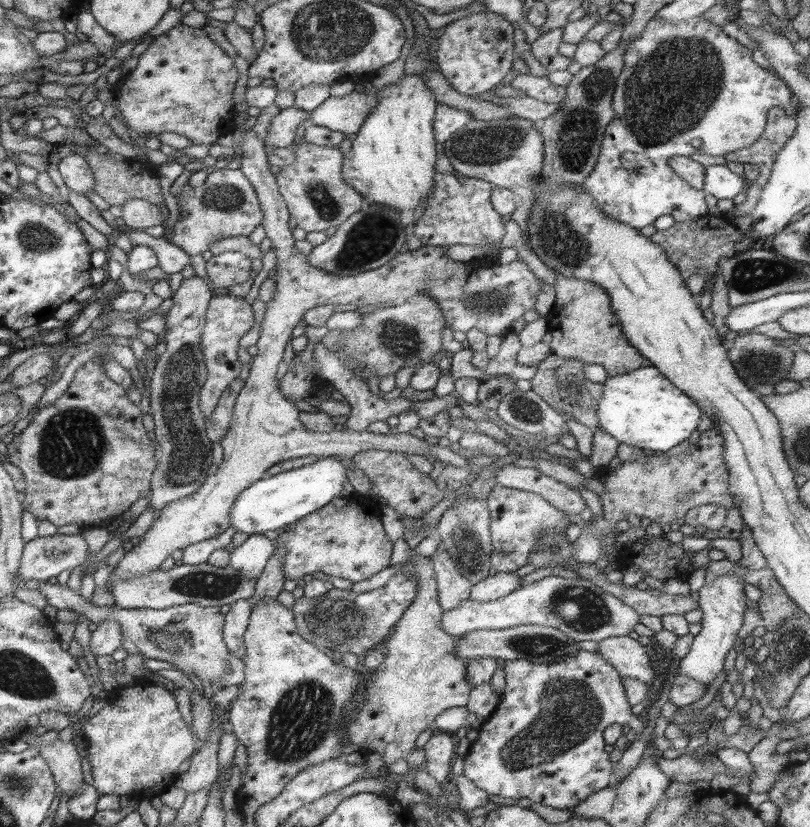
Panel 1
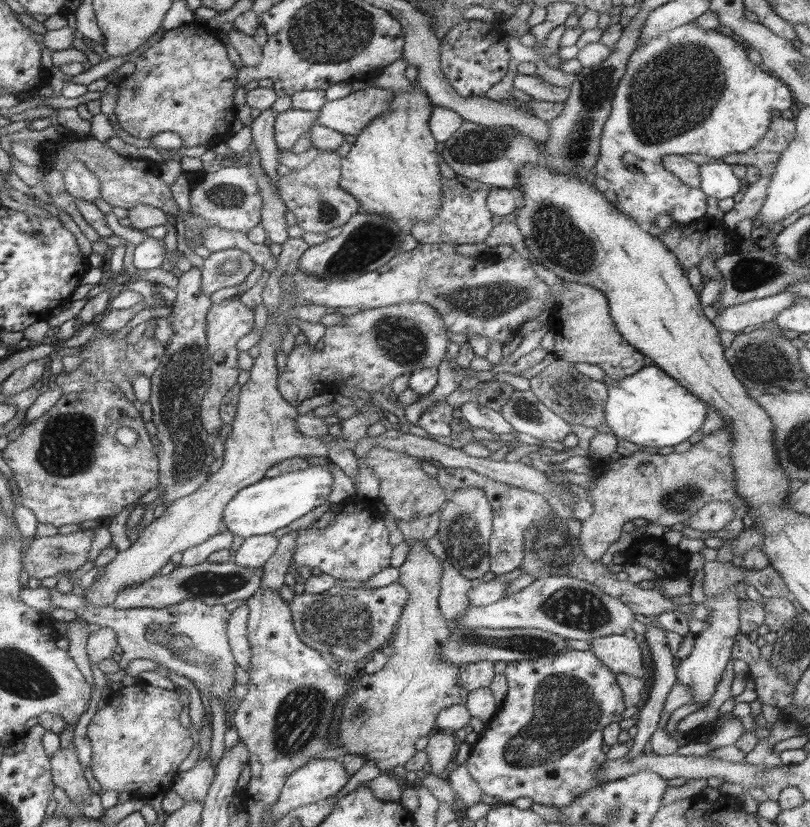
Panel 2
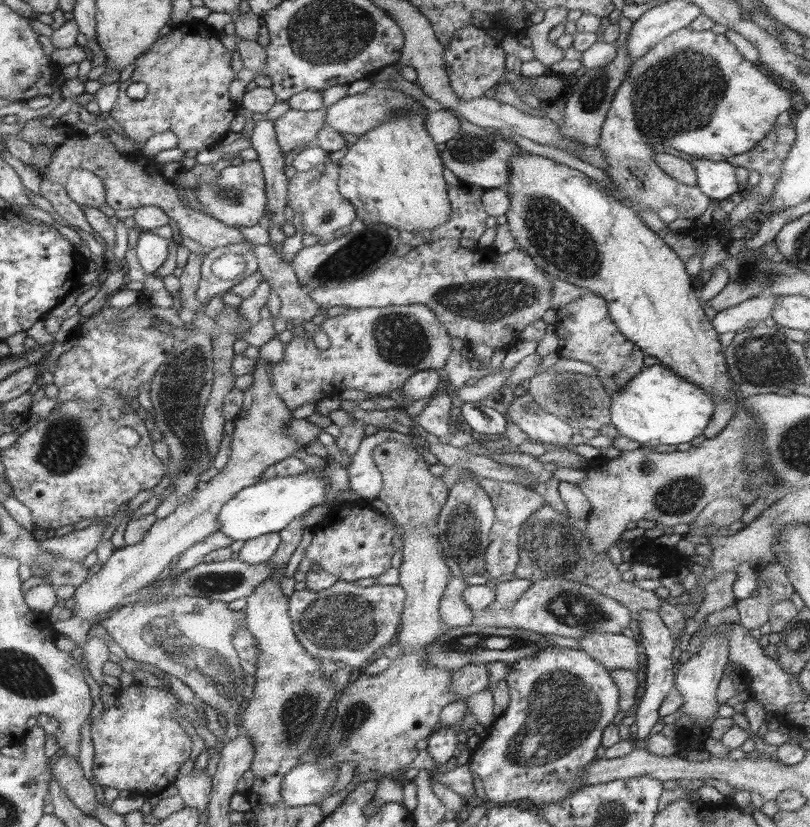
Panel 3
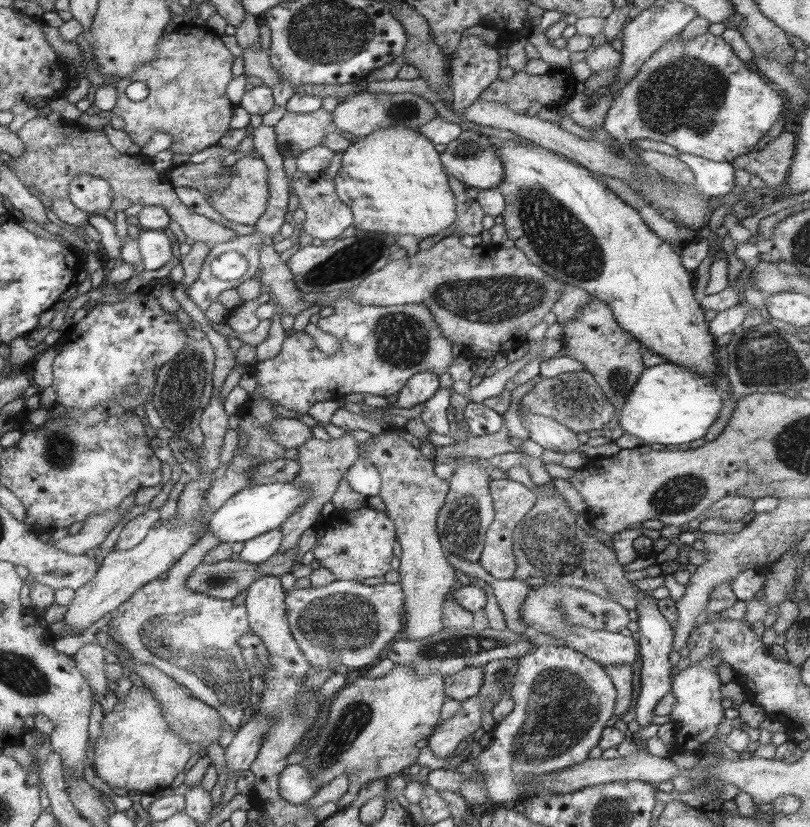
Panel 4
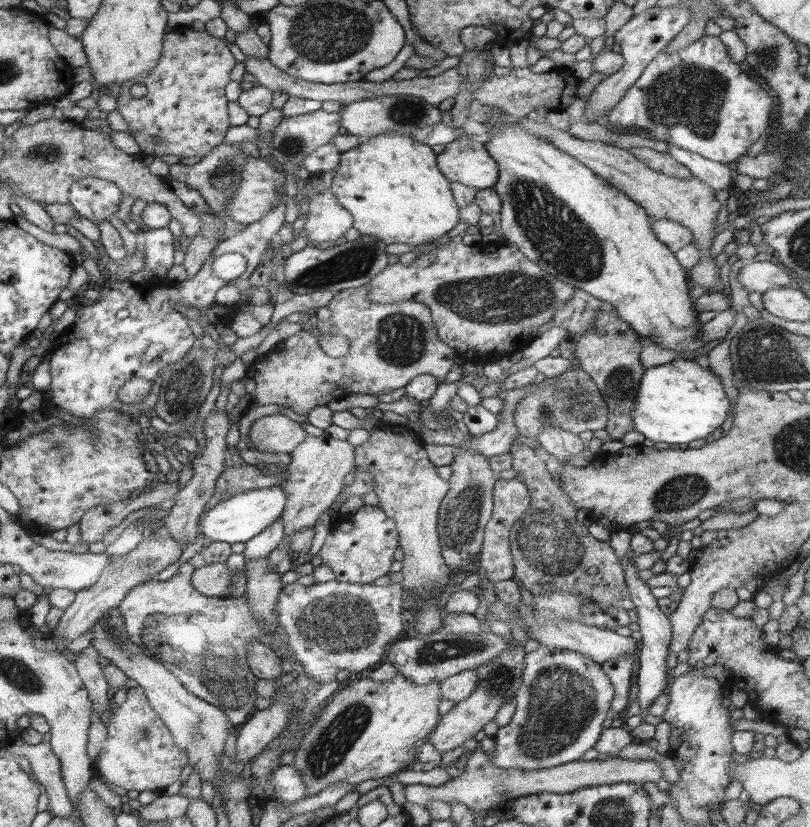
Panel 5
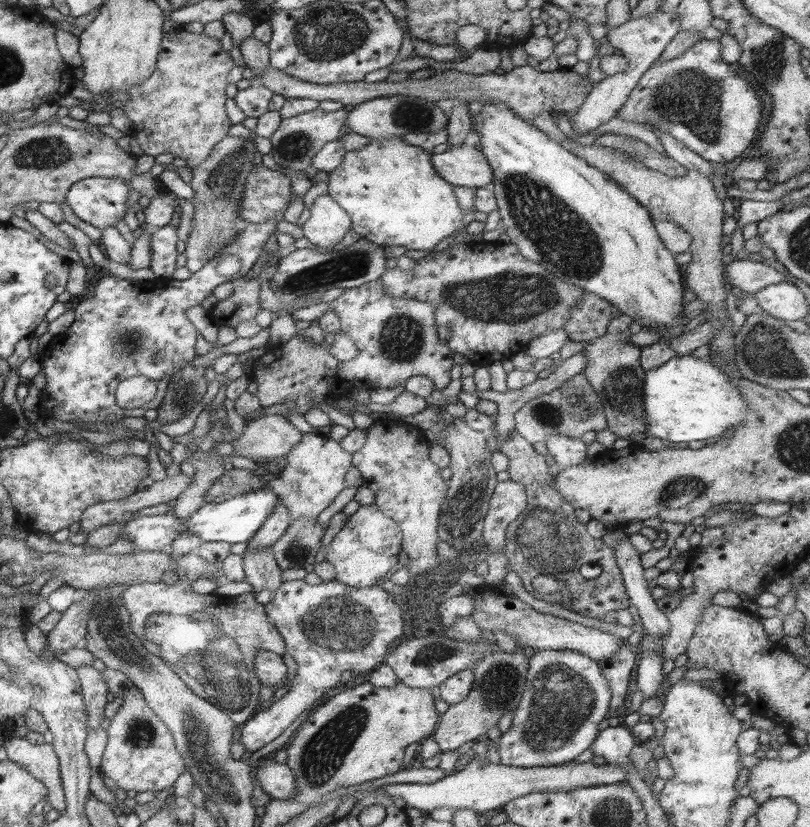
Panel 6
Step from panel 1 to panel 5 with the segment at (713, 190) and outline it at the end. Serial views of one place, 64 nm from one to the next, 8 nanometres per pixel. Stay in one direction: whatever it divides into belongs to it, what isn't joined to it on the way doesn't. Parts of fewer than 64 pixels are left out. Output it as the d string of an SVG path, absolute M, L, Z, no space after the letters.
M669 144L667 148L671 158L675 158L681 166L685 166L693 178L701 180L703 186L711 188L713 194L719 190L727 190L733 184L733 164L711 162L699 154L675 148L675 144Z

